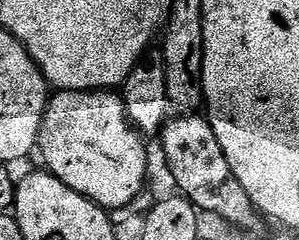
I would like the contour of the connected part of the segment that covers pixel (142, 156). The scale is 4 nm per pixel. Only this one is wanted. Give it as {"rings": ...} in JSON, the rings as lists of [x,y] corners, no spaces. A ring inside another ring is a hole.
{"rings":[[[113,91],[54,92],[37,136],[44,168],[106,211],[130,206],[146,188],[149,153],[144,143],[142,134],[129,122],[124,100]]]}

